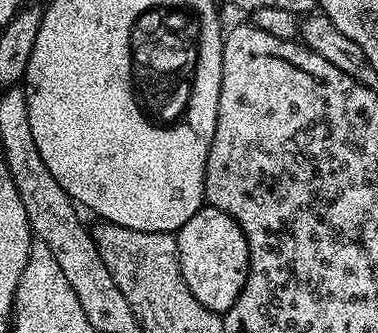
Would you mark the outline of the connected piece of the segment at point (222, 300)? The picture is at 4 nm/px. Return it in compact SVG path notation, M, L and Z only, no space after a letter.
M204 206L184 222L176 235L180 270L184 282L188 282L188 290L196 294L196 302L200 302L200 306L225 314L236 298L240 298L240 290L244 290L250 269L250 251L241 226L220 209Z

